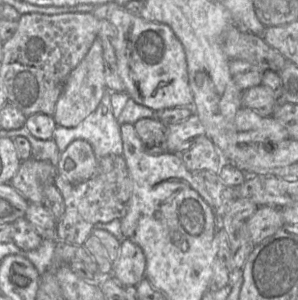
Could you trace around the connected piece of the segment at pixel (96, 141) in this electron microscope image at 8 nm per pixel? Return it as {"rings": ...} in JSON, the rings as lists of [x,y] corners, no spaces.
{"rings":[[[105,93],[98,108],[84,121],[74,127],[57,126],[51,137],[61,151],[78,139],[91,145],[98,160],[122,153],[121,124],[114,116],[111,97],[108,94]]]}

